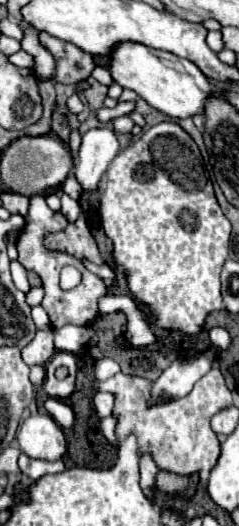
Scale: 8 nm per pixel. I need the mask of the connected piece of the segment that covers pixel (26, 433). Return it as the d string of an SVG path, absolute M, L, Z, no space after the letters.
M29 416L21 424L17 440L29 458L61 460L65 454L65 436L51 416Z

